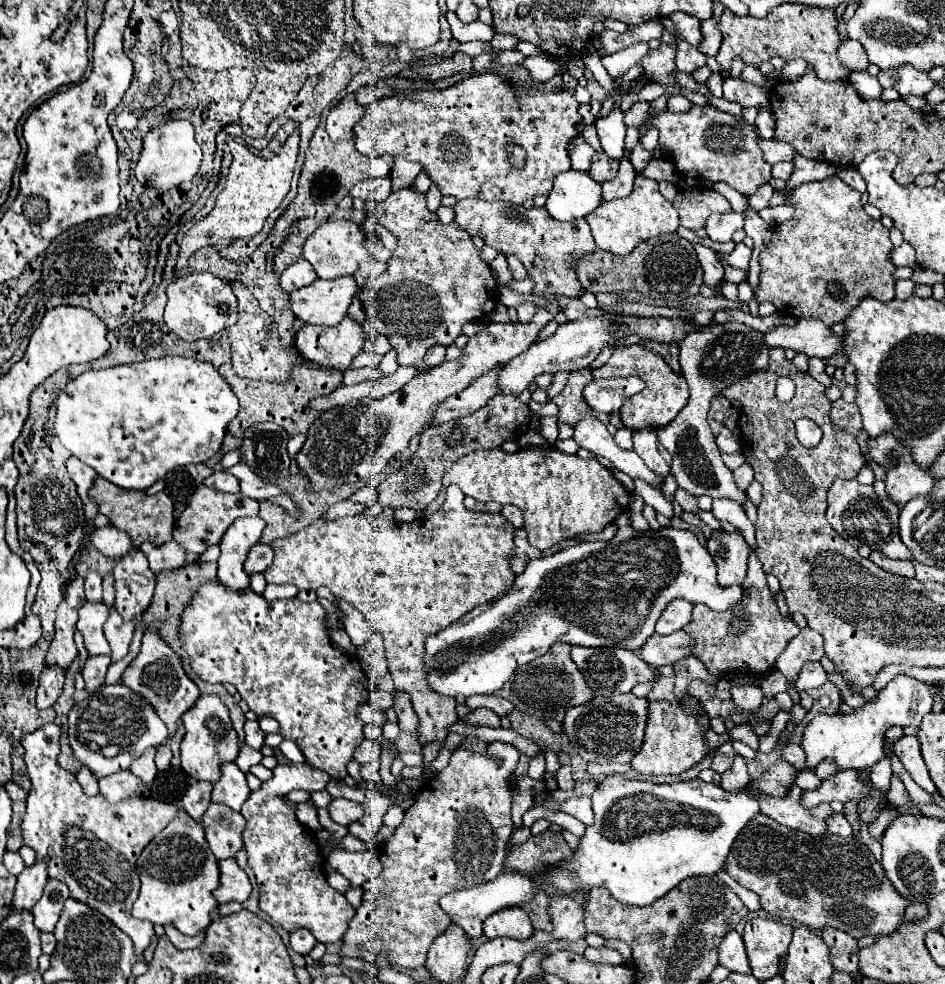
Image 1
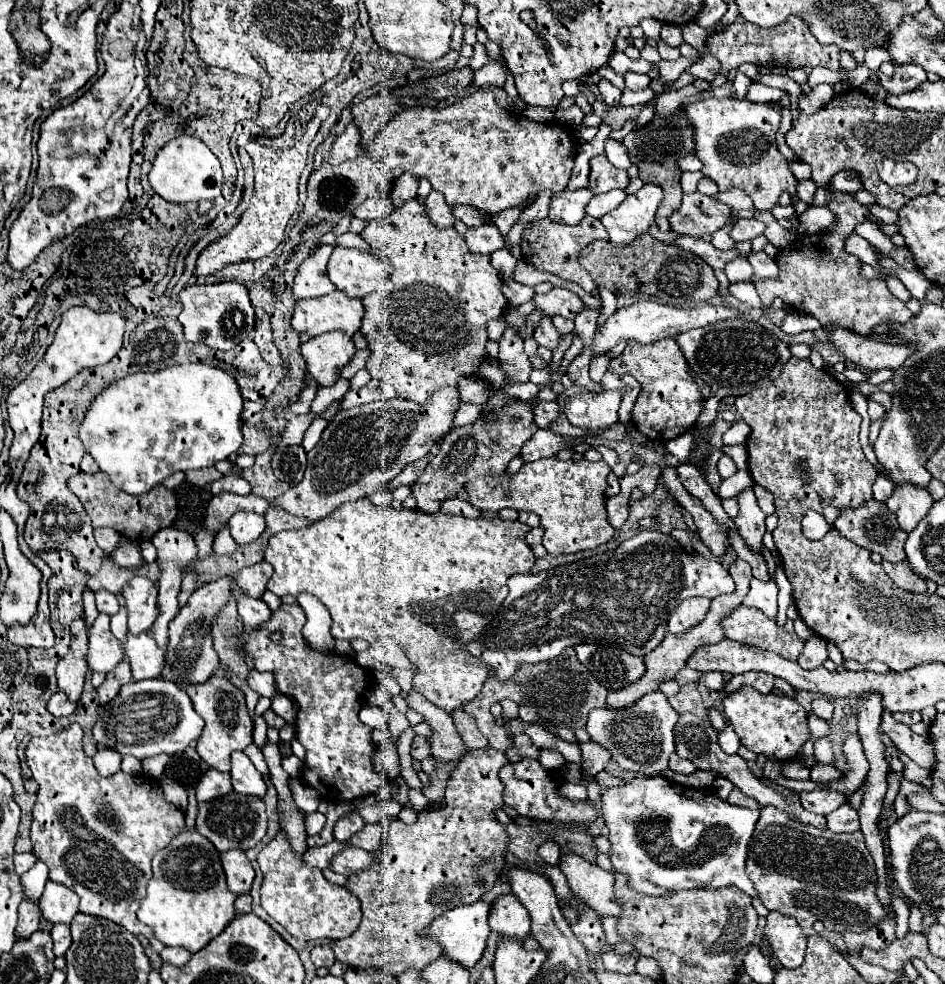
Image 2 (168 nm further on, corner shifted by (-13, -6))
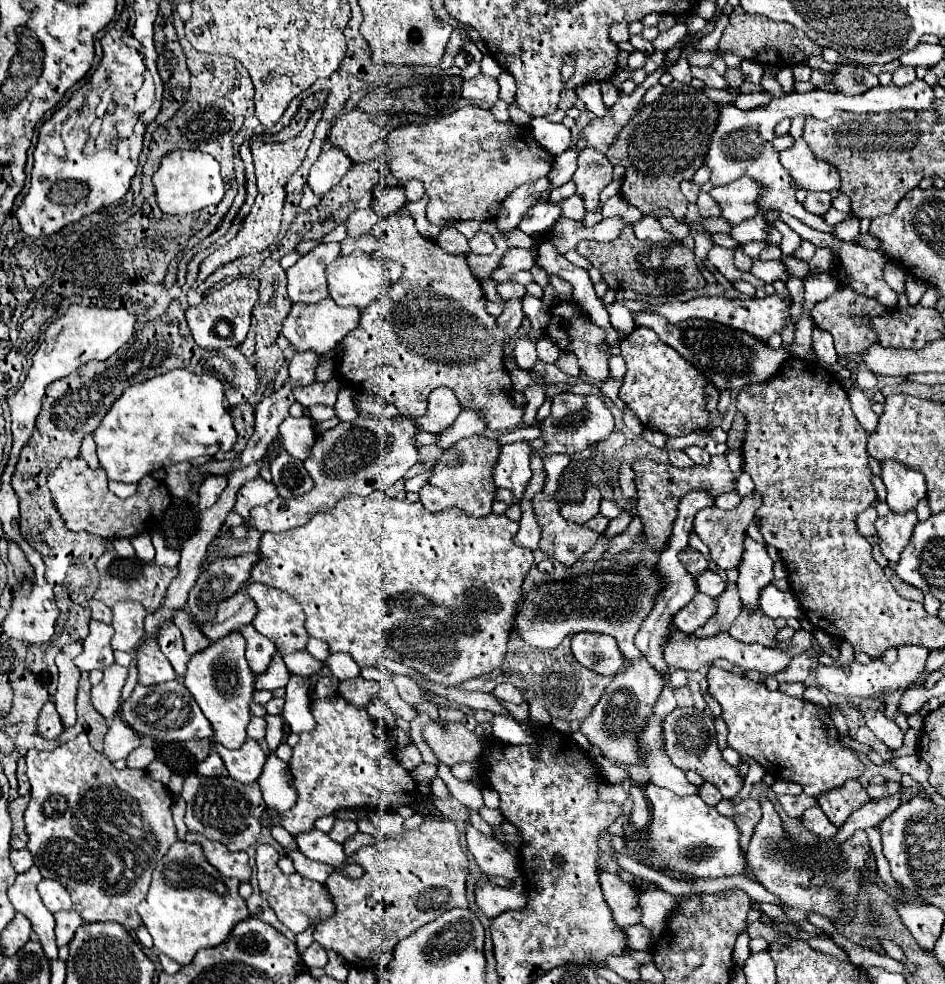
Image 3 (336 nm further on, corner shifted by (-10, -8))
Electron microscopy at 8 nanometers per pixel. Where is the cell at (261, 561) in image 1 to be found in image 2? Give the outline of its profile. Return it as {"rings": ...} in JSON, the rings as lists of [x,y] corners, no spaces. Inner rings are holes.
{"rings":[[[260,561],[256,565],[244,567],[236,575],[236,587],[238,587],[238,591],[242,591],[248,597],[262,599],[262,595],[266,591],[266,583],[270,577],[272,577],[272,565],[266,561]]]}

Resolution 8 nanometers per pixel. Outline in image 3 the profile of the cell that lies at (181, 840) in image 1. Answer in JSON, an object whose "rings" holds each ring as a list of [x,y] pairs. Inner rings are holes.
{"rings":[[[177,841],[157,863],[149,891],[137,905],[137,913],[153,937],[153,947],[179,965],[187,965],[199,949],[225,943],[231,929],[249,917],[247,903],[239,897],[237,887],[237,879],[223,879],[205,859],[199,843]]]}

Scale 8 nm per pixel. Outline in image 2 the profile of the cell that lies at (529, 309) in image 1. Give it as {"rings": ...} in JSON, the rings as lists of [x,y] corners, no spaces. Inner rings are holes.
{"rings":[[[542,317],[540,325],[534,331],[534,339],[536,339],[538,345],[544,345],[546,349],[554,351],[560,345],[562,335],[556,331],[556,327],[552,325],[552,319],[550,317]]]}

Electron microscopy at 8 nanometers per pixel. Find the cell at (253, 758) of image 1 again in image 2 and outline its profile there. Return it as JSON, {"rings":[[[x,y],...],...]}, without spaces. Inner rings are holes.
{"rings":[[[262,715],[255,716],[254,718],[254,741],[258,747],[262,747],[266,743],[266,731],[268,731],[268,725],[266,725],[266,719]]]}

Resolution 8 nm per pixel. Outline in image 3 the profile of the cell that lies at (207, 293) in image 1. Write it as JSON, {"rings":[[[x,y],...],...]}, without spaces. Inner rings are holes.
{"rings":[[[239,277],[233,283],[221,287],[215,293],[209,293],[207,297],[203,297],[203,301],[195,307],[189,307],[185,311],[191,335],[195,339],[195,343],[203,349],[223,349],[223,347],[239,347],[245,341],[245,335],[251,327],[251,311],[257,303],[257,281],[253,277]],[[219,321],[227,321],[231,327],[231,335],[227,339],[221,339],[215,333],[215,327]]]}

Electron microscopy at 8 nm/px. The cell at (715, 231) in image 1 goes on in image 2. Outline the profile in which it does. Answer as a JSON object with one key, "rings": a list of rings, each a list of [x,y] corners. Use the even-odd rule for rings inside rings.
{"rings":[[[738,219],[738,221],[734,221],[734,227],[732,227],[732,231],[730,231],[730,237],[738,243],[738,241],[750,241],[750,239],[754,239],[754,237],[758,237],[758,235],[762,235],[764,233],[764,229],[766,229],[766,225],[762,223],[762,221],[758,221],[758,219]]]}

